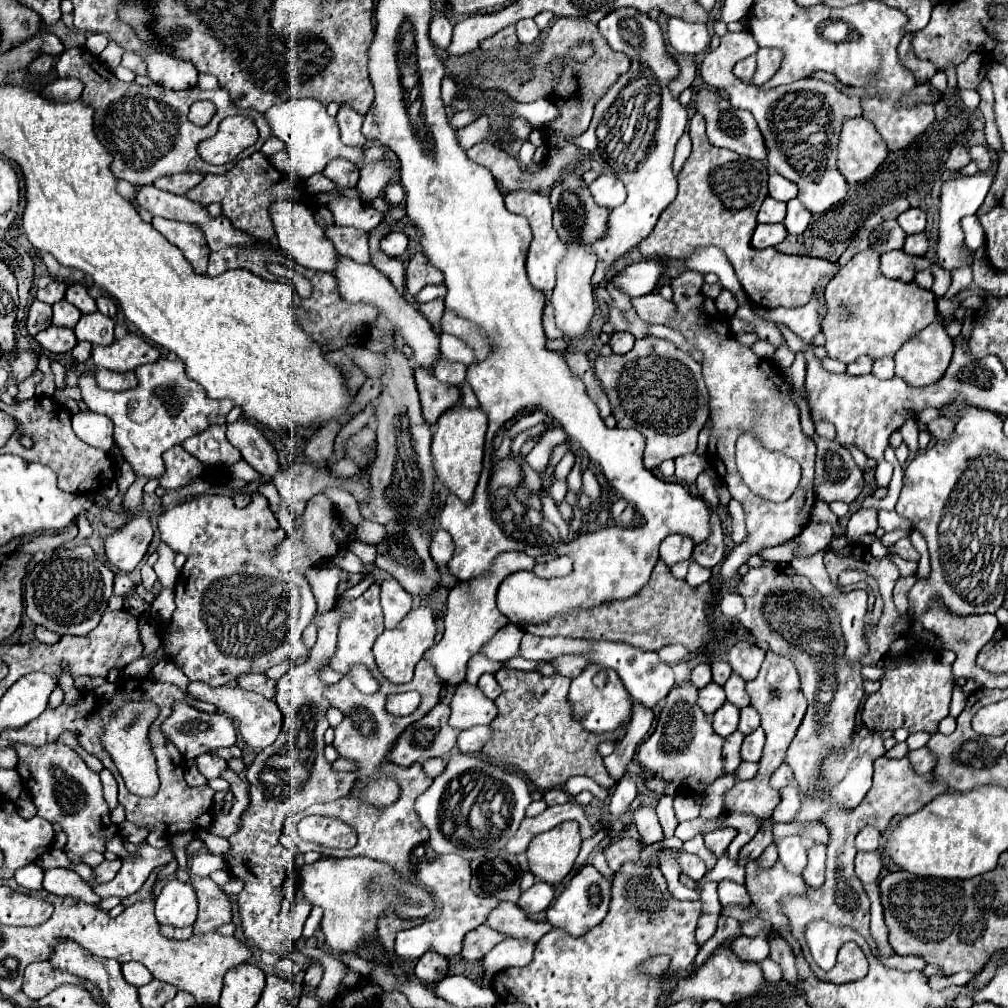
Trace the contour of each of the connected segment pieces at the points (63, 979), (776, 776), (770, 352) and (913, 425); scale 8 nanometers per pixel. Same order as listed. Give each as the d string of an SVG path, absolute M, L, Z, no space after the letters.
M33 962L25 968L25 982L23 982L23 992L29 998L43 998L49 992L53 992L61 984L77 984L77 986L87 986L85 980L65 974L49 962Z
M781 764L781 766L773 772L773 776L771 776L771 786L777 788L777 790L781 790L781 788L789 786L791 780L793 780L793 770L789 768L789 764Z
M759 338L759 340L751 346L751 350L753 350L759 358L773 358L776 348L769 342L769 340Z
M907 420L907 422L901 426L899 432L901 432L901 436L903 436L903 440L907 444L909 450L911 452L917 452L917 450L919 450L919 428L917 428L917 422L915 422L915 420Z

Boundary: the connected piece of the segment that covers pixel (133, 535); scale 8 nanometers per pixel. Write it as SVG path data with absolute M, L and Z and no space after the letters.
M135 516L123 524L113 536L105 542L105 556L123 572L131 572L139 560L145 556L147 546L153 538L153 526L149 518Z

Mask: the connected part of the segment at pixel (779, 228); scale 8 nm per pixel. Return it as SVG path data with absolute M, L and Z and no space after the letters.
M757 224L757 230L753 234L753 246L755 248L769 248L783 242L787 236L785 224Z

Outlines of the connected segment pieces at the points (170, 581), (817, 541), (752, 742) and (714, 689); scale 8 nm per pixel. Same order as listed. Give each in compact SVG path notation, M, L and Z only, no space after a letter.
M159 542L159 546L157 546L157 554L159 554L159 560L155 562L153 570L157 572L161 586L169 586L169 588L173 588L173 584L175 584L175 580L177 580L177 576L179 576L179 572L177 572L175 566L173 566L175 552L173 552L165 542Z
M809 522L809 526L799 534L799 538L783 546L767 548L759 556L775 562L791 562L795 556L813 556L829 546L831 536L833 528L829 522Z
M757 728L753 734L745 736L743 746L741 746L741 758L747 762L759 762L763 744L765 744L765 732L761 728Z
M711 682L699 690L699 702L697 704L703 708L703 712L707 716L713 716L723 706L723 702L725 702L725 690L719 684Z

